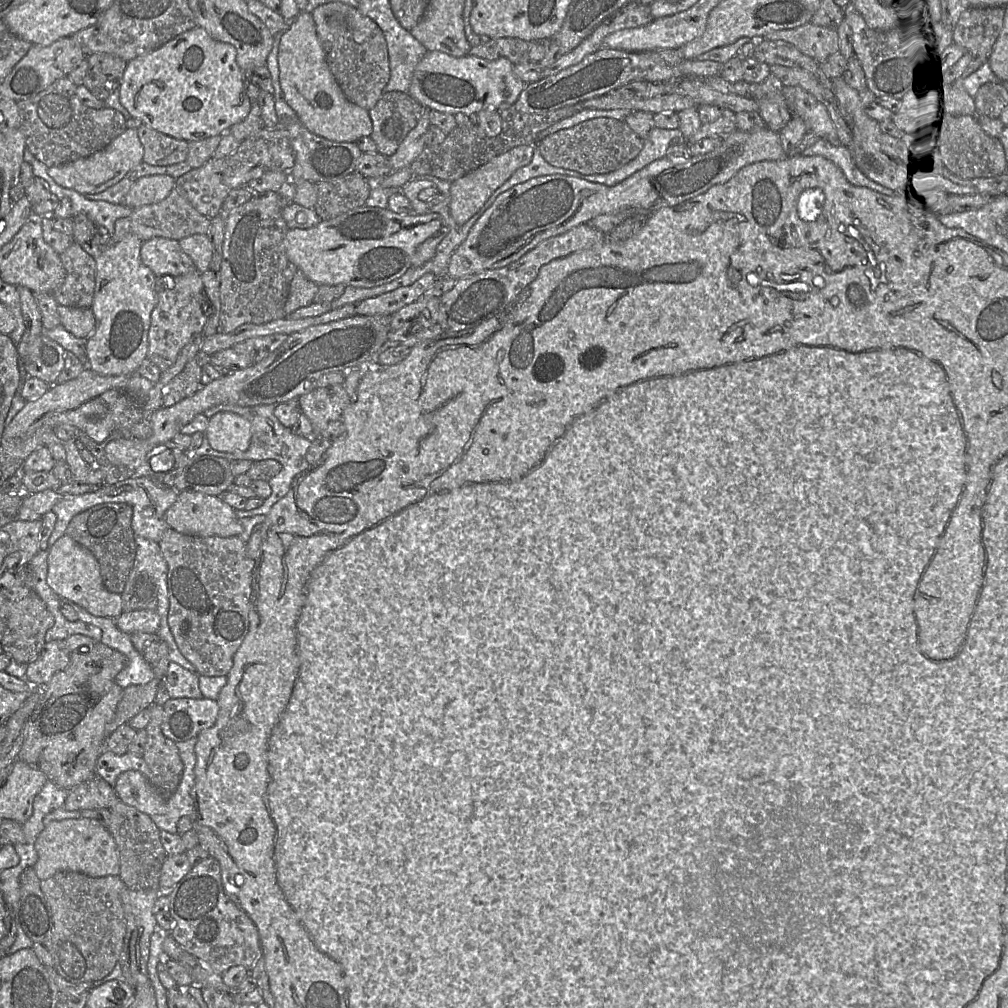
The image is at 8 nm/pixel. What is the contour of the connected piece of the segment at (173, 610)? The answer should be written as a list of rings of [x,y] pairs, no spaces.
[[[171,528],[159,541],[168,566],[168,625],[181,654],[194,666],[200,676],[227,676],[233,657],[249,628],[249,608],[252,570],[255,560],[246,555],[246,542],[238,536],[200,537],[182,534]]]

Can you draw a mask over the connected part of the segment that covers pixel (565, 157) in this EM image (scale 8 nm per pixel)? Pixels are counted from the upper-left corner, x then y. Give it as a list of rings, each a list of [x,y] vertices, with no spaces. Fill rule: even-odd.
[[[595,118],[549,134],[536,143],[543,159],[554,167],[584,175],[607,174],[633,160],[642,150],[643,140],[624,122]]]

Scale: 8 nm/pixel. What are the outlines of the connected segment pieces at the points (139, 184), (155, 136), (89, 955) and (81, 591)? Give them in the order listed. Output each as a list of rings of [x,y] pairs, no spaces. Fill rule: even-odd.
[[[165,174],[143,176],[137,179],[126,194],[122,205],[132,209],[155,204],[165,199],[175,188],[176,179]]]
[[[145,125],[137,129],[144,148],[143,162],[152,166],[170,166],[185,162],[188,142],[177,140]]]
[[[60,871],[41,880],[40,888],[53,917],[54,968],[68,982],[100,981],[119,962],[126,936],[121,900],[125,887],[118,875],[91,877],[75,871]]]
[[[63,535],[49,548],[47,562],[47,584],[60,599],[72,601],[96,617],[117,619],[123,613],[121,595],[105,588],[94,555],[70,536]]]

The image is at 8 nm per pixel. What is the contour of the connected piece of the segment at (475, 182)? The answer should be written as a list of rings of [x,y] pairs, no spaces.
[[[534,144],[513,147],[452,182],[449,211],[455,222],[458,225],[463,225],[476,214],[495,190],[503,185],[517,169],[530,163],[534,150]]]

